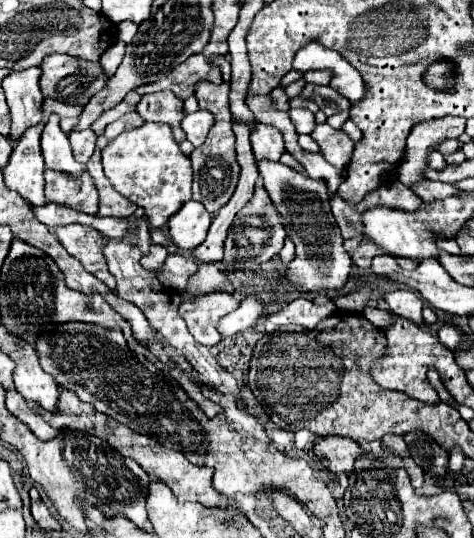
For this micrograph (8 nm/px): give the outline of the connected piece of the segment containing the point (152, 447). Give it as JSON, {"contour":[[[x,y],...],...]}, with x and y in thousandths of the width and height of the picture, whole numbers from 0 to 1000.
{"contour":[[[247,792],[238,796],[238,814],[243,814],[243,833],[268,848],[268,851],[281,851],[323,892],[335,892],[335,896],[348,896],[361,914],[382,929],[382,933],[420,933],[437,944],[496,944],[508,959],[517,959],[517,948],[508,944],[508,937],[492,926],[479,926],[479,922],[466,922],[449,900],[445,900],[445,888],[449,888],[449,870],[437,870],[437,866],[411,866],[403,862],[382,840],[373,836],[357,836],[348,833],[344,825],[335,825],[331,818],[314,814],[314,810],[302,810],[302,807],[289,807],[281,799],[272,799],[268,792]]]}

